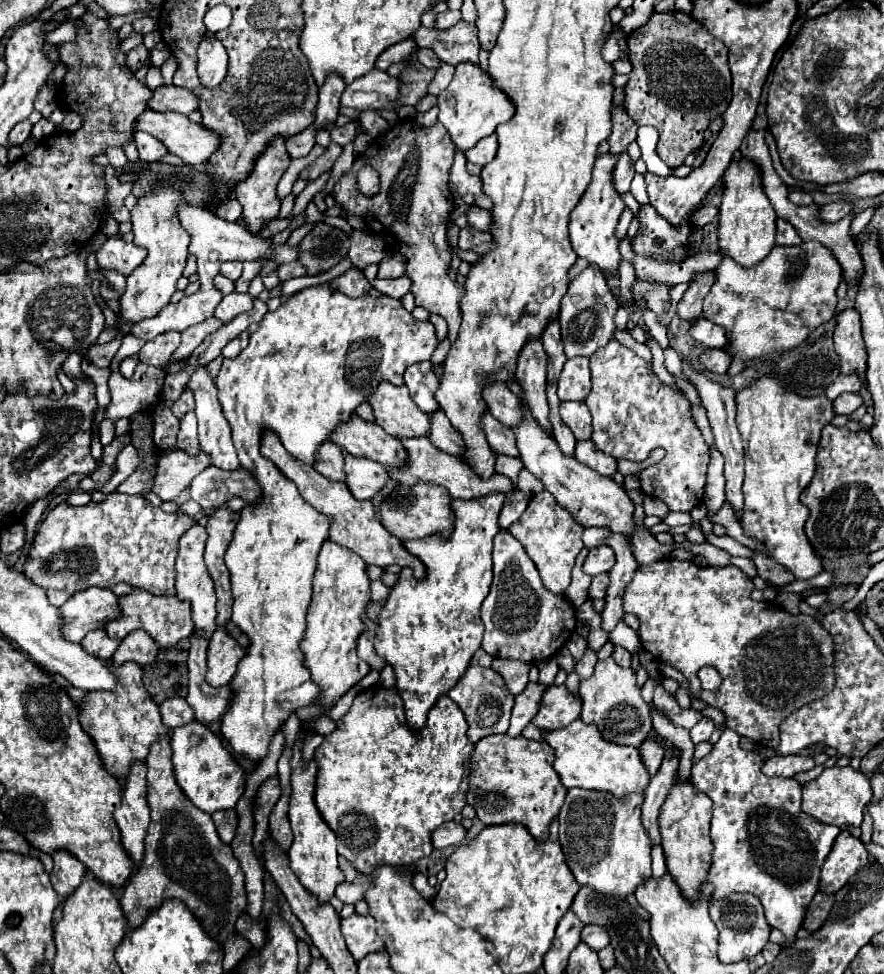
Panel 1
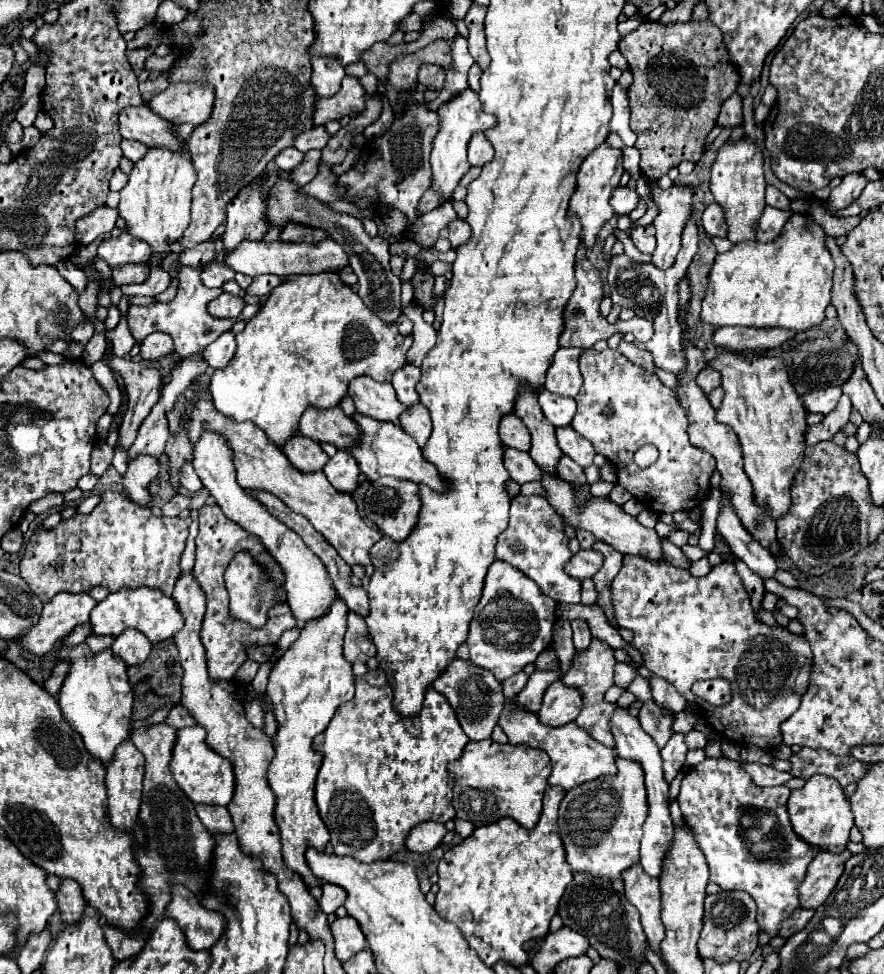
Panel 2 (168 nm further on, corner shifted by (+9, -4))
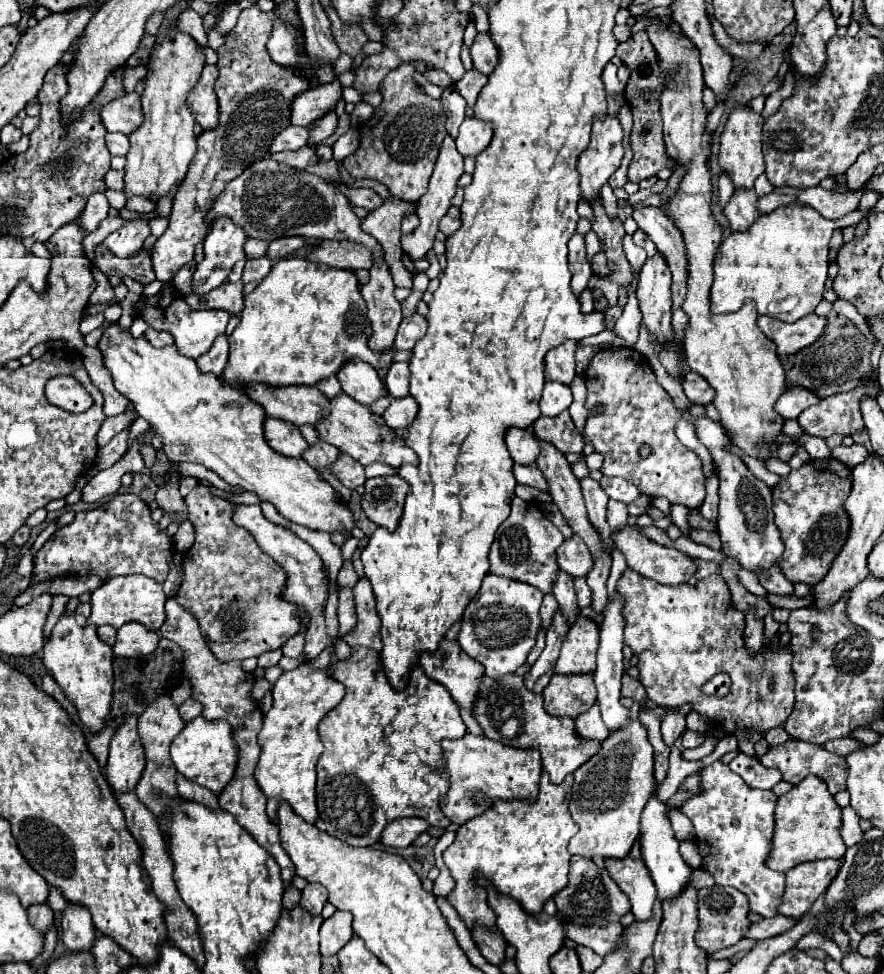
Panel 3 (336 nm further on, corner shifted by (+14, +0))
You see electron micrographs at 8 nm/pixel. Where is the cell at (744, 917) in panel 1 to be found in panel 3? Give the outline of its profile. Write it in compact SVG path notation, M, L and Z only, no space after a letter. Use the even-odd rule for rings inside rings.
M711 886L699 890L699 928L695 932L695 942L701 950L705 950L709 956L735 946L741 938L745 938L751 922L747 918L749 914L749 900L745 894L731 886Z

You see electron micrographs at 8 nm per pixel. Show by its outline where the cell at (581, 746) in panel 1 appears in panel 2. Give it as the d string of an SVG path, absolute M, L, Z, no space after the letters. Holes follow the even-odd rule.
M516 696L504 700L504 710L502 710L502 716L498 716L498 726L504 730L510 744L514 744L514 746L526 744L532 748L540 748L550 756L550 764L552 764L552 774L548 778L550 786L562 786L562 788L570 790L570 788L574 788L582 782L594 780L598 776L616 774L616 764L614 764L616 750L614 748L606 748L604 744L598 744L576 722L556 726L556 728L544 726L536 714L532 714L526 708L516 704Z

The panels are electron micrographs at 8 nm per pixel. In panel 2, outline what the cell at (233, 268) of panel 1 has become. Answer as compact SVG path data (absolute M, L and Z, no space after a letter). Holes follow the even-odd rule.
M208 262L200 272L200 280L206 288L220 288L224 282L234 280L234 270L220 266L218 262Z

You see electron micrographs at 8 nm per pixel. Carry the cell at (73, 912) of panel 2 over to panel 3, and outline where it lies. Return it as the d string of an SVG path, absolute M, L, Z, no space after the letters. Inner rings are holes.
M69 902L63 910L61 918L63 942L69 950L91 950L95 940L95 928L91 922L91 914L85 906Z

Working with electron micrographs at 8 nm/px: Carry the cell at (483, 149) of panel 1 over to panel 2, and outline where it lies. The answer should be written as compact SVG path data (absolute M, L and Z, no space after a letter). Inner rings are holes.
M476 132L468 144L468 160L472 166L484 166L494 158L494 148L484 138L482 132Z

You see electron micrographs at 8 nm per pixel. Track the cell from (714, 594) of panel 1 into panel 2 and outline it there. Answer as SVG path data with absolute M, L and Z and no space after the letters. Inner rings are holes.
M626 556L626 558L624 558L624 564L622 564L622 570L618 572L618 576L614 578L614 584L612 584L612 604L614 604L614 614L616 614L616 620L618 620L620 628L632 630L632 634L634 634L632 646L638 648L638 652L642 654L644 666L646 666L654 676L660 676L660 678L664 678L666 682L670 682L670 684L678 690L678 694L682 694L682 696L686 698L686 702L698 704L698 706L702 708L702 712L704 712L704 718L710 722L710 726L712 726L718 734L722 734L724 738L728 738L728 740L734 742L734 744L752 744L752 746L758 746L758 748L764 748L764 750L772 750L774 746L782 744L780 724L782 724L784 720L788 720L788 718L798 710L800 698L802 698L802 694L806 692L806 686L808 686L808 682L810 682L810 666L812 666L812 662L810 662L810 646L806 644L806 638L804 638L804 636L796 636L796 634L788 632L786 628L770 628L770 626L766 626L766 624L762 624L762 622L756 622L754 612L752 612L752 606L750 606L748 592L744 590L744 584L742 584L742 580L740 580L740 576L738 576L734 564L722 562L722 564L714 566L704 578L694 578L688 570L676 568L676 566L668 564L668 562L650 562L650 560L640 558L640 556ZM720 676L726 678L726 680L730 680L730 684L732 684L732 702L730 702L730 704L718 708L718 706L712 706L712 704L708 704L708 702L704 702L702 698L698 698L698 696L692 694L690 688L692 688L692 684L694 684L696 680L710 680L710 678L720 678Z

